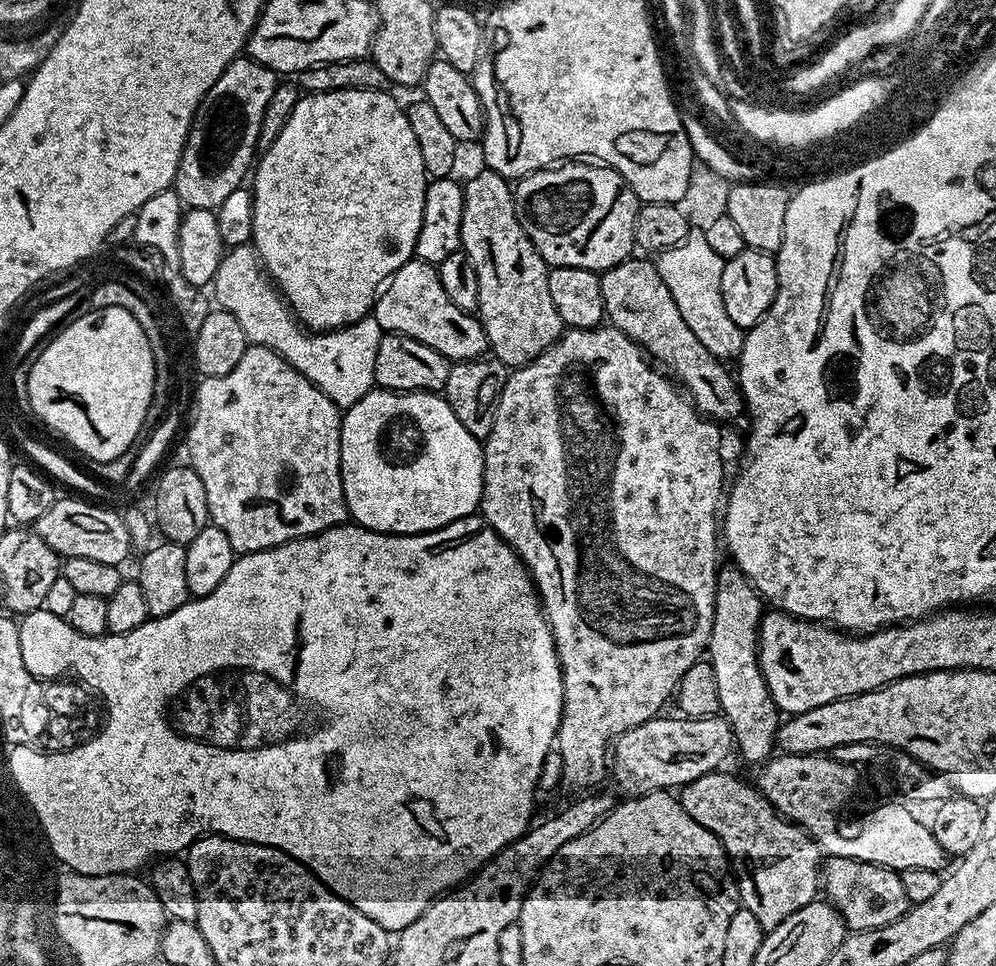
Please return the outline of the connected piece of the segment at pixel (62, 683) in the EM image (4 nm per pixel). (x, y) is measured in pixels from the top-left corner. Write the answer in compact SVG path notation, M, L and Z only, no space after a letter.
M69 672L56 676L44 684L44 701L48 707L49 717L56 716L54 730L43 737L42 742L23 745L32 756L44 756L49 760L51 756L72 756L72 752L80 752L80 748L88 748L88 744L96 744L104 732L108 732L108 724L112 724L112 704L108 704L108 696L92 684L92 680L84 680L80 672Z

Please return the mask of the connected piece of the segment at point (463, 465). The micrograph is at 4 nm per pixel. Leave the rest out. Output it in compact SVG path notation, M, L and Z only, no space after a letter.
M373 390L354 406L343 413L340 421L340 473L342 474L342 490L346 498L348 515L361 528L369 528L375 532L388 532L391 536L417 536L423 532L433 532L445 528L450 522L473 515L479 509L482 490L484 489L484 450L481 441L477 440L462 422L458 422L458 414L450 410L443 395L434 392L390 392Z

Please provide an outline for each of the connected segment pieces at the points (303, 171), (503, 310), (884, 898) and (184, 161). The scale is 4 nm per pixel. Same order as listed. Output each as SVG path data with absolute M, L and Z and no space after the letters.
M330 90L301 95L300 101L294 106L294 114L290 114L286 126L282 126L282 134L274 138L270 147L263 149L251 177L252 184L250 180L254 202L251 247L256 249L264 271L292 309L295 319L313 333L334 332L337 328L345 328L347 324L358 322L369 315L378 299L378 293L406 261L413 259L416 250L418 230L422 226L426 173L422 150L418 150L418 138L414 138L414 130L410 130L410 118L405 105L400 105L392 95L391 91L378 90Z
M483 170L469 184L463 185L464 213L462 214L462 250L474 262L478 270L478 319L488 339L491 355L510 370L528 364L555 344L566 331L564 319L550 298L548 274L550 266L538 254L534 242L522 230L522 222L516 217L516 198L514 188L505 177L491 170Z
M828 856L823 861L822 892L852 932L886 926L902 918L910 907L900 873L892 868L874 866L870 862L858 862L854 858Z
M241 54L230 62L230 66L226 66L222 78L218 78L218 82L214 82L214 86L205 94L192 120L192 128L188 131L186 146L176 171L174 191L185 209L215 210L235 188L245 183L258 152L262 118L277 83L277 73Z

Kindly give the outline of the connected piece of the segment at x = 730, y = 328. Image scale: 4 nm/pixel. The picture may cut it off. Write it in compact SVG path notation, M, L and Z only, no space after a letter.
M699 230L689 231L684 243L659 253L654 260L658 274L662 274L662 282L670 286L670 294L674 302L678 302L678 310L682 310L686 326L698 334L698 342L702 342L708 352L728 362L731 356L732 359L739 357L746 332L730 319L726 306L722 306L720 279L724 262L721 256L714 254L714 249L706 243L703 231Z

